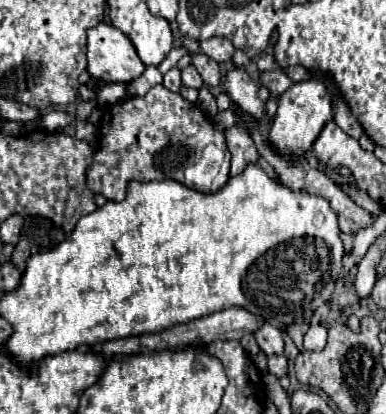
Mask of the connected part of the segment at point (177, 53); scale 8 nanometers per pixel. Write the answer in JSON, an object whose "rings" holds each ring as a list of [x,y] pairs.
{"rings":[[[179,45],[179,47],[175,47],[169,55],[167,55],[167,59],[159,65],[159,71],[161,73],[167,73],[171,67],[175,67],[177,65],[177,61],[183,57],[183,55],[187,55],[189,51],[187,51],[187,47],[185,45]]]}

